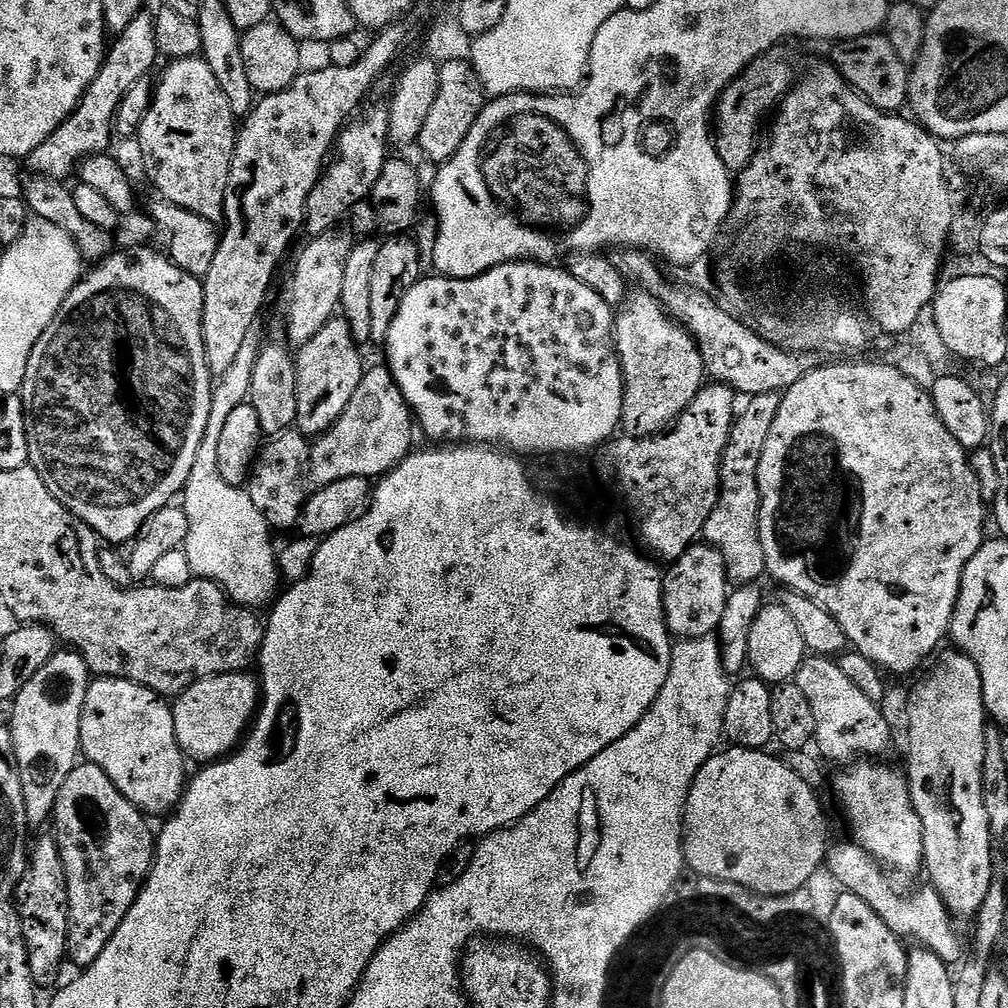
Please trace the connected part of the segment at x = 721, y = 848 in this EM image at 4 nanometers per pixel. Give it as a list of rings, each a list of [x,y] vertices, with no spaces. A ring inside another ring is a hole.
[[[735,746],[729,747],[727,749],[729,752],[723,752],[723,750],[717,751],[714,755],[710,757],[708,761],[702,766],[702,770],[698,770],[698,774],[694,778],[692,783],[692,789],[688,795],[688,805],[684,808],[684,859],[686,861],[687,867],[689,869],[693,868],[697,872],[697,877],[703,878],[705,880],[721,880],[722,882],[730,882],[731,884],[737,884],[743,888],[748,888],[751,892],[759,892],[761,896],[785,896],[790,894],[794,890],[798,890],[805,882],[810,878],[810,874],[821,871],[822,865],[826,860],[826,853],[830,847],[830,839],[828,840],[828,832],[824,829],[824,816],[820,813],[820,800],[815,791],[812,790],[811,786],[807,785],[806,782],[802,782],[798,778],[797,774],[790,770],[786,764],[784,764],[783,759],[778,756],[767,756],[769,753],[764,750],[757,750],[754,748],[738,748]]]

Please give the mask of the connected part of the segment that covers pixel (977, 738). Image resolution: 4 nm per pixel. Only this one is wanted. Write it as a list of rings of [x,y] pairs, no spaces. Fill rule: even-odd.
[[[952,650],[928,672],[928,677],[917,686],[908,700],[908,789],[914,810],[922,824],[924,868],[931,887],[942,898],[953,917],[975,917],[986,899],[994,873],[990,824],[982,798],[983,736],[986,709],[982,674],[969,656]]]

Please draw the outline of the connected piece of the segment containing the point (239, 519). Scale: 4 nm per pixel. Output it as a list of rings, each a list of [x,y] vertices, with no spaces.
[[[250,328],[234,364],[213,387],[210,415],[207,418],[202,443],[190,470],[186,486],[180,498],[180,507],[186,516],[186,538],[182,551],[186,554],[188,566],[195,579],[214,581],[229,601],[237,607],[259,608],[269,605],[277,595],[276,588],[280,573],[277,569],[275,547],[269,540],[269,525],[261,512],[250,502],[247,489],[234,488],[222,481],[217,472],[219,439],[230,413],[247,403],[250,378],[253,376],[254,362],[264,343],[262,328]]]

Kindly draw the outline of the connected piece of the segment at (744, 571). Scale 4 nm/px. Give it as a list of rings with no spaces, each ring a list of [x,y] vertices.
[[[775,392],[758,394],[745,404],[748,405],[745,408],[743,405],[732,421],[730,438],[720,463],[720,497],[710,518],[706,518],[702,533],[703,543],[722,554],[728,583],[737,588],[760,584],[766,576],[766,558],[762,554],[760,537],[758,462],[762,462],[762,449],[766,446],[766,437],[770,435],[770,426],[774,426],[774,418],[778,418],[780,396]]]

